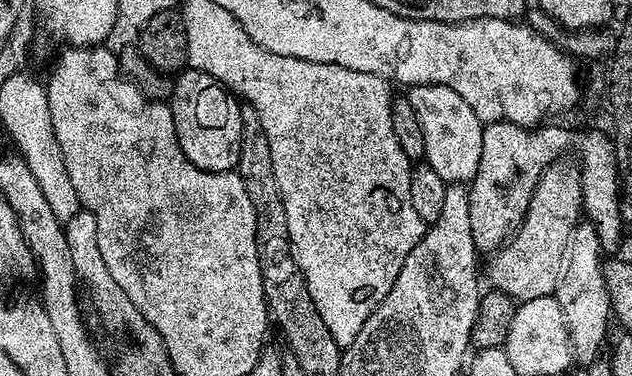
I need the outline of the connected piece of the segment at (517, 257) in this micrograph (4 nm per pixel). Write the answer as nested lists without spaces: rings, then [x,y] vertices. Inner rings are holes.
[[[560,159],[552,163],[548,169],[543,172],[543,177],[537,183],[533,191],[533,199],[527,208],[527,214],[523,220],[523,225],[518,229],[503,246],[493,254],[490,254],[487,265],[487,277],[491,280],[490,288],[499,290],[509,297],[514,298],[516,302],[522,303],[529,299],[538,297],[549,297],[554,294],[557,283],[561,279],[563,270],[563,261],[567,257],[567,248],[569,239],[573,231],[581,224],[581,214],[583,213],[583,179],[581,169],[574,160]]]

